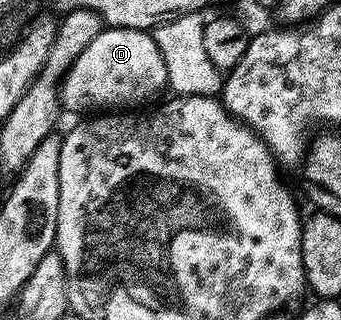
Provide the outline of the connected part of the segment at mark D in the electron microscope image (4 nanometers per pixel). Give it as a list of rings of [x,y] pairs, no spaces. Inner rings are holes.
[[[115,26],[113,28],[103,28],[98,33],[96,40],[92,40],[92,44],[88,44],[88,48],[84,48],[84,52],[80,52],[80,56],[76,56],[76,60],[70,66],[70,69],[63,75],[60,83],[60,97],[62,100],[62,110],[68,112],[71,110],[74,114],[82,114],[78,116],[90,116],[95,112],[126,112],[131,108],[138,108],[134,106],[142,106],[149,100],[153,94],[158,94],[161,90],[165,91],[166,85],[166,69],[164,68],[164,56],[160,56],[160,48],[156,48],[156,40],[153,33],[144,30],[133,30],[132,28],[120,28]]]

